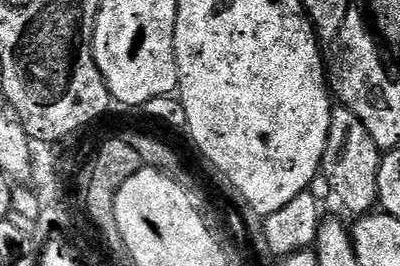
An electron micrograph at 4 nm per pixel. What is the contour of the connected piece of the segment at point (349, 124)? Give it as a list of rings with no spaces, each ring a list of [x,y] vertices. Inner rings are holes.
[[[337,105],[331,113],[331,125],[327,129],[327,149],[323,149],[320,178],[325,178],[333,195],[353,214],[353,217],[364,217],[377,207],[379,197],[379,165],[382,150],[375,145],[375,137],[367,133],[367,125],[351,113],[351,109]]]

